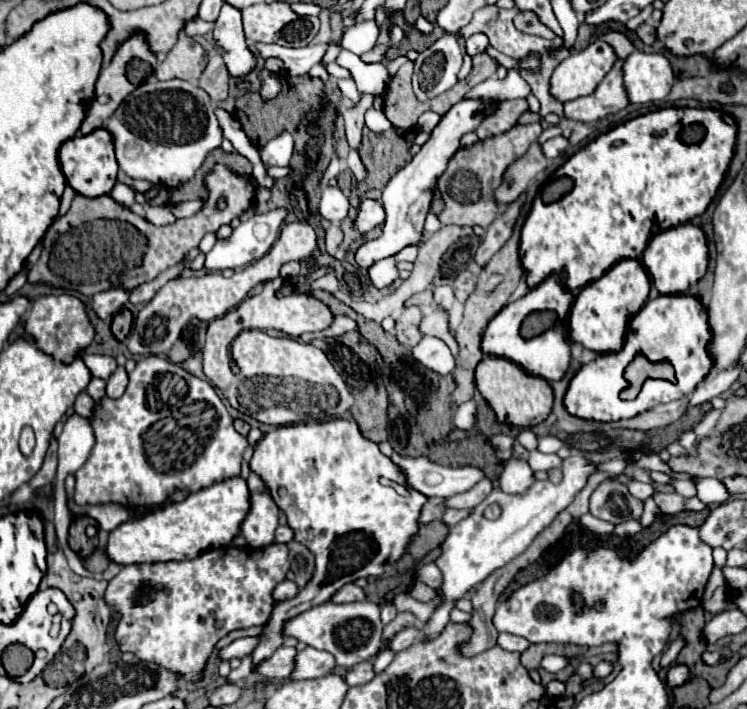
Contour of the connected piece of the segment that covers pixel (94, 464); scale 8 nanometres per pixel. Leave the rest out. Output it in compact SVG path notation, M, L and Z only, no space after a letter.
M147 356L137 362L121 398L103 398L97 402L91 426L95 430L95 448L89 460L75 472L75 502L79 506L109 502L129 508L161 506L177 490L197 492L215 482L239 476L243 452L249 446L247 438L233 428L233 418L209 382L159 356Z

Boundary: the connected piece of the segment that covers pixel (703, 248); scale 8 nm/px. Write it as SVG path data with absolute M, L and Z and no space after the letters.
M681 224L673 226L669 230L663 230L661 234L655 234L649 246L643 254L643 264L651 274L653 286L661 294L683 294L687 292L699 278L705 274L709 264L709 248L707 248L707 236L701 226L695 224Z

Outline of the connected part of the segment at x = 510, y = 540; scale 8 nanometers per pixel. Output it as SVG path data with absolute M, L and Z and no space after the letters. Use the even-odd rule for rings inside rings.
M585 454L569 456L569 458L563 460L563 480L559 484L549 484L549 480L547 482L537 482L527 490L527 494L521 494L521 496L505 494L501 488L495 488L485 498L485 502L481 502L471 512L469 518L465 518L459 524L451 526L449 536L441 546L443 552L435 560L435 564L443 572L443 588L441 588L443 604L433 612L431 620L425 624L423 636L425 638L435 638L445 628L445 624L449 622L449 612L453 610L455 600L467 596L467 590L471 590L473 586L483 582L493 570L505 566L517 554L525 552L529 542L533 542L533 538L545 526L549 526L549 522L553 522L553 518L565 506L569 506L569 502L575 498L575 494L581 490L581 486L585 486L585 478L589 474L593 474L593 472L595 472L595 466L591 466L585 460ZM491 504L501 506L501 516L497 520L487 520L483 516L485 508L491 506Z

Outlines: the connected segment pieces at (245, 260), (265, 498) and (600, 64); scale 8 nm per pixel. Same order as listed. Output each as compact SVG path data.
M271 210L267 214L255 214L253 218L241 222L229 238L217 240L213 250L209 254L205 254L205 268L209 272L221 272L227 268L237 270L237 268L251 264L253 260L263 258L269 252L269 248L273 246L273 242L277 240L281 226L283 226L283 220L285 220L285 210Z
M251 494L251 510L241 526L241 536L251 548L265 548L275 542L279 508L269 494Z
M595 40L585 50L565 58L553 70L549 80L551 96L559 102L569 102L591 94L613 68L615 60L617 56L613 48L603 40Z

